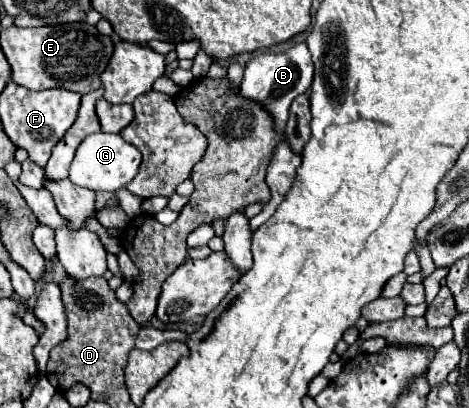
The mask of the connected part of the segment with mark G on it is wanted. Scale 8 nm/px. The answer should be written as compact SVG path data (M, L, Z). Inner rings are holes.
M100 131L100 133L88 135L80 143L76 157L70 165L70 177L68 179L72 183L86 187L86 189L92 189L92 191L118 191L118 189L126 187L136 177L140 161L142 161L142 155L134 145L124 141L120 135Z

